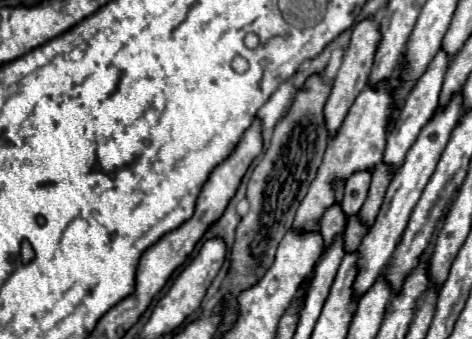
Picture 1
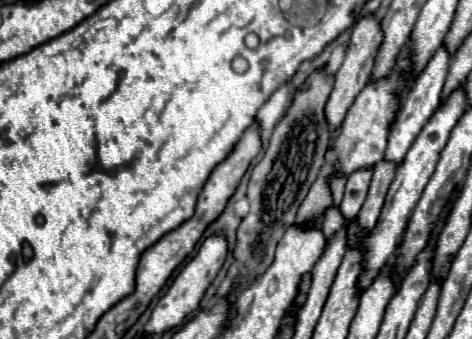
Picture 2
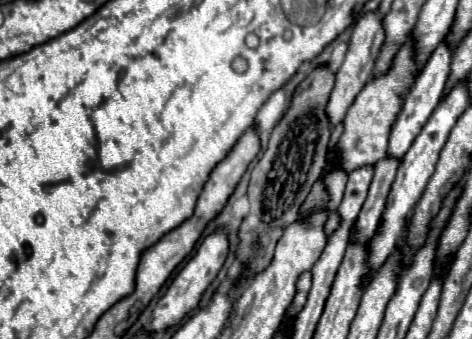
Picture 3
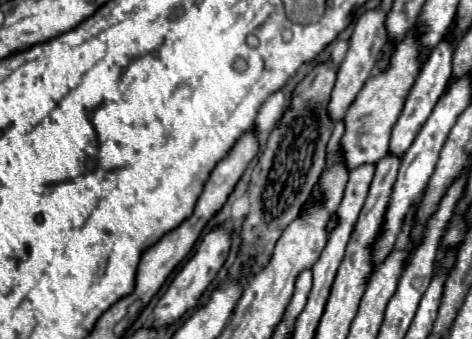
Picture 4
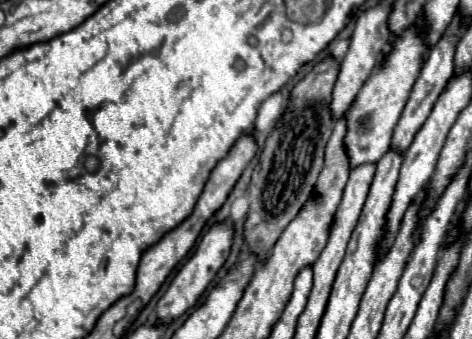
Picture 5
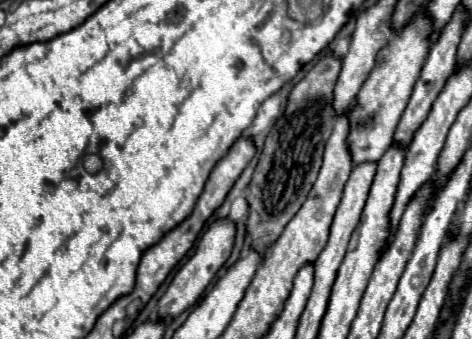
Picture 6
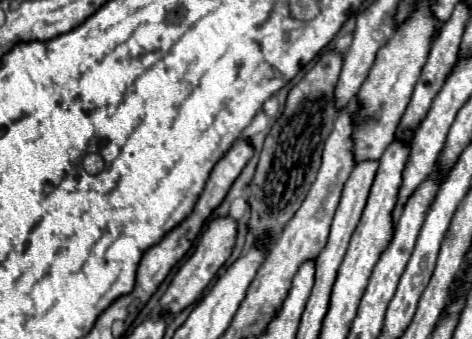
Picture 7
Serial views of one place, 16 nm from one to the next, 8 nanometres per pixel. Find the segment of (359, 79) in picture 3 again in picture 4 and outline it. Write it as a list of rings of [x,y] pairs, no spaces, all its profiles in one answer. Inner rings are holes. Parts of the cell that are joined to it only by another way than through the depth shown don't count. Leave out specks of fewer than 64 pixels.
[[[374,8],[374,10],[368,10],[364,12],[358,20],[356,20],[356,26],[354,26],[354,32],[352,32],[352,38],[350,38],[350,46],[348,46],[348,52],[346,52],[346,58],[342,62],[342,66],[338,68],[338,74],[336,74],[336,86],[332,90],[332,98],[330,98],[330,104],[328,104],[328,114],[330,114],[330,120],[332,122],[340,122],[344,120],[346,116],[346,110],[350,108],[350,104],[354,102],[356,94],[362,90],[364,82],[372,76],[374,72],[374,66],[376,66],[376,60],[388,40],[388,34],[386,34],[386,28],[384,28],[384,12],[380,8]]]

